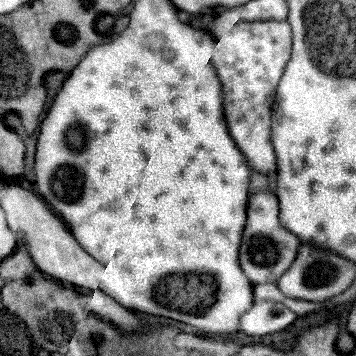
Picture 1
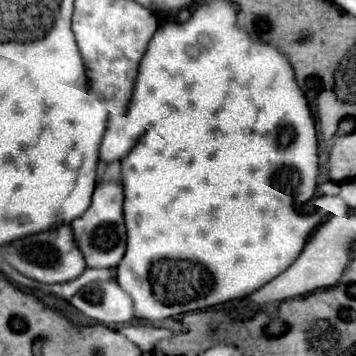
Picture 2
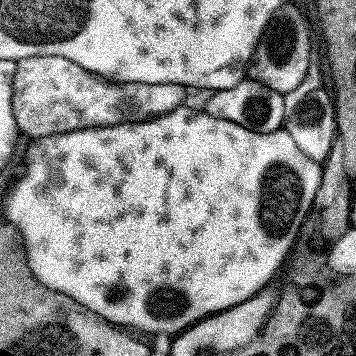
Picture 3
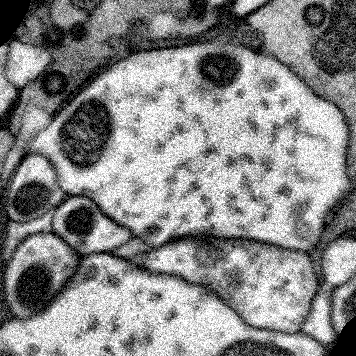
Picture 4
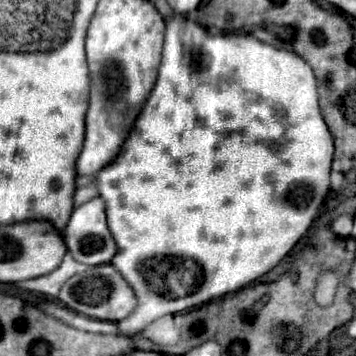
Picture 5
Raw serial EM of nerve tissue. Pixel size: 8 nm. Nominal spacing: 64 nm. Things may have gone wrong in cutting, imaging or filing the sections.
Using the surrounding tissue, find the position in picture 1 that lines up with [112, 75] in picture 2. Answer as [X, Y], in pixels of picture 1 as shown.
[247, 99]

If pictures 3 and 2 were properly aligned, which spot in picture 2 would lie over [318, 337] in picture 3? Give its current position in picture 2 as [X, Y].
[325, 338]

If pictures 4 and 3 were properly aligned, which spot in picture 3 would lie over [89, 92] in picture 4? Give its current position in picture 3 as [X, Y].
[284, 243]

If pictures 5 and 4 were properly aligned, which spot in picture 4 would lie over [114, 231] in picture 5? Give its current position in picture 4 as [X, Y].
[101, 207]

